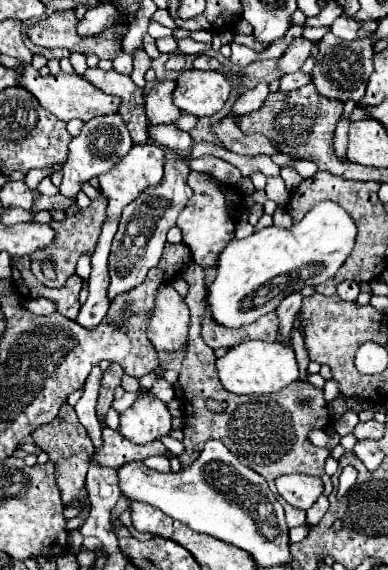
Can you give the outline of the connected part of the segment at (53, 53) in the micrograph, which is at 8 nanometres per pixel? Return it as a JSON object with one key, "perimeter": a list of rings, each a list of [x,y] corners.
{"perimeter":[[[28,21],[27,24],[24,22],[24,31],[23,31],[23,41],[26,47],[33,52],[34,54],[40,54],[49,59],[57,59],[58,61],[62,58],[68,58],[70,55],[70,52],[66,48],[44,48],[44,47],[38,47],[35,44],[32,43],[32,41],[27,36],[27,30],[28,30]]]}

